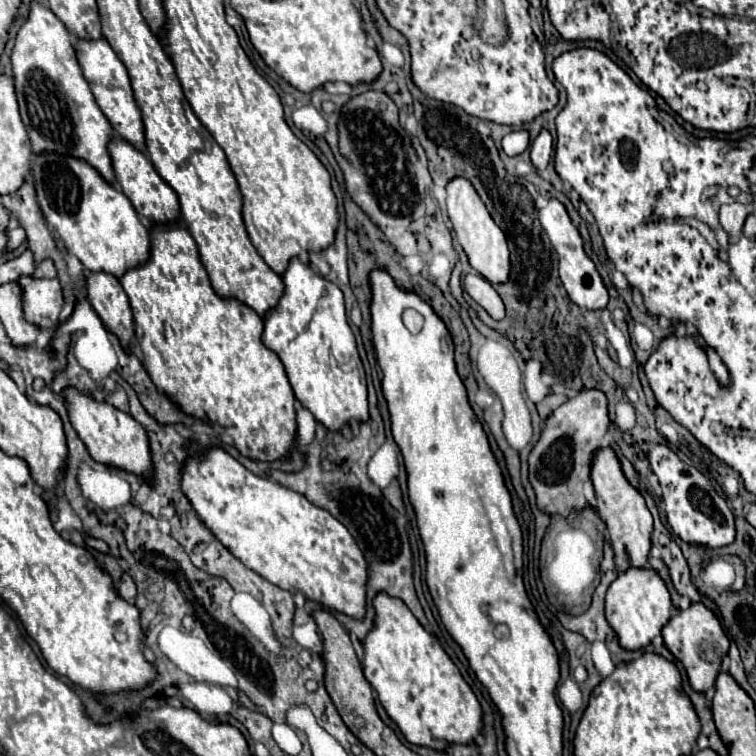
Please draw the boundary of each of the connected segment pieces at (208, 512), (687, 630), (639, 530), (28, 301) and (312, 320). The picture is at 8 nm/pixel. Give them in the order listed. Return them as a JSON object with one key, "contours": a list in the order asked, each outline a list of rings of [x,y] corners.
{"contours":[[[[211,448],[203,456],[191,458],[183,466],[181,490],[215,538],[219,538],[245,566],[251,566],[251,570],[255,570],[259,576],[291,594],[303,592],[307,600],[313,600],[323,608],[337,610],[353,620],[365,618],[369,562],[349,530],[327,510],[317,508],[303,494],[297,494],[273,482],[271,478],[255,476],[221,448]]],[[[693,602],[689,608],[679,610],[671,616],[671,620],[663,628],[663,640],[665,646],[675,654],[675,658],[679,658],[685,666],[691,686],[699,692],[707,692],[715,684],[721,660],[729,650],[729,638],[725,636],[717,614],[703,602]]],[[[611,446],[595,450],[591,460],[591,480],[593,480],[597,502],[599,502],[599,516],[607,524],[611,546],[615,550],[615,562],[619,562],[623,568],[645,566],[647,554],[651,550],[653,518],[645,504],[645,498],[625,478],[621,470],[621,462]]],[[[21,276],[21,298],[23,298],[23,316],[27,322],[49,328],[55,332],[59,328],[59,314],[63,310],[63,288],[57,278],[35,278]]],[[[299,258],[289,262],[289,268],[281,278],[285,282],[285,294],[277,308],[265,316],[261,340],[281,358],[295,398],[329,432],[341,432],[349,422],[367,422],[365,370],[345,316],[341,290],[315,274],[311,266],[301,264]]]]}

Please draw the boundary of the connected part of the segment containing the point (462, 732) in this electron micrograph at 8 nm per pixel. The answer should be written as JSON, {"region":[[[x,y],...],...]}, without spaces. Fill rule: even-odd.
{"region":[[[379,594],[373,600],[377,622],[375,628],[363,640],[365,662],[363,672],[371,686],[377,690],[377,696],[389,714],[389,718],[399,726],[401,734],[417,746],[425,746],[431,750],[445,752],[453,744],[473,744],[475,738],[483,732],[483,708],[475,698],[471,686],[463,680],[457,666],[451,662],[447,652],[441,648],[439,640],[431,636],[419,620],[399,602],[399,598],[391,598],[387,594]]]}

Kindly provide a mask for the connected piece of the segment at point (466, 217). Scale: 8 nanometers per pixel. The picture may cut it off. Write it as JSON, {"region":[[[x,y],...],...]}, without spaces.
{"region":[[[463,176],[451,178],[449,184],[447,184],[447,200],[445,200],[445,204],[447,204],[447,214],[449,214],[449,220],[453,224],[455,236],[459,240],[459,244],[463,246],[465,254],[469,256],[471,266],[483,278],[487,278],[491,284],[505,284],[509,280],[509,276],[511,276],[509,244],[507,244],[507,238],[503,234],[503,230],[491,218],[489,210],[485,208],[483,200],[479,198],[473,184]]]}

